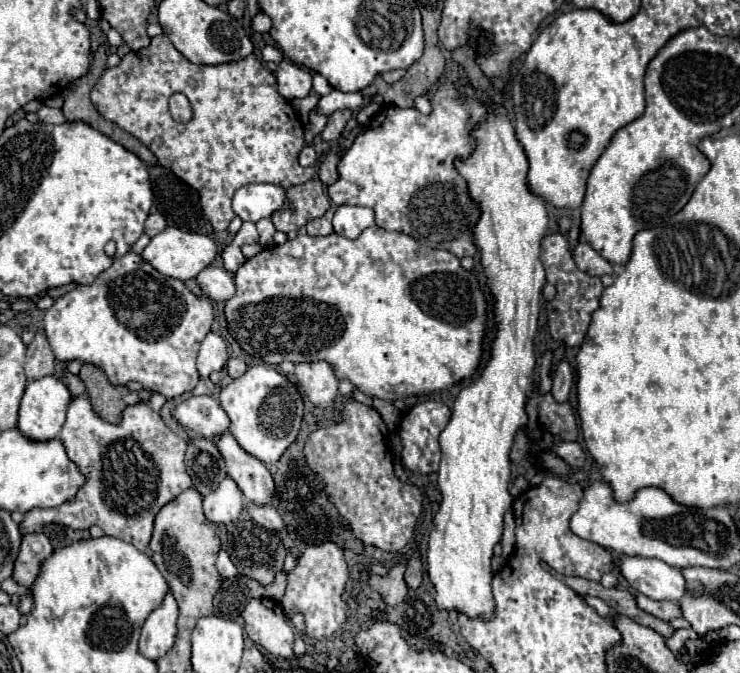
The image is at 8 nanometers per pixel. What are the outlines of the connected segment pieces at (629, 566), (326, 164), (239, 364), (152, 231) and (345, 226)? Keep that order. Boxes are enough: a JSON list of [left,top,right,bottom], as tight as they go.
[[618,557,686,601],[318,151,340,185],[226,357,248,377],[146,213,168,237],[332,207,374,239]]

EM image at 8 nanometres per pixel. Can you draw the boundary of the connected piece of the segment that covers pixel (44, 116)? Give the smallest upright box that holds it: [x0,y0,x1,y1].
[36,105,66,125]

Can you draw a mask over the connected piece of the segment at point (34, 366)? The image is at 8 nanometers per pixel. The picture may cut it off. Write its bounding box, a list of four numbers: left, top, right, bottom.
[26,331,54,381]

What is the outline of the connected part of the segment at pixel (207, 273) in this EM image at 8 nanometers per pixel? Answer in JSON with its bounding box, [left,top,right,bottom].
[196,267,236,301]

